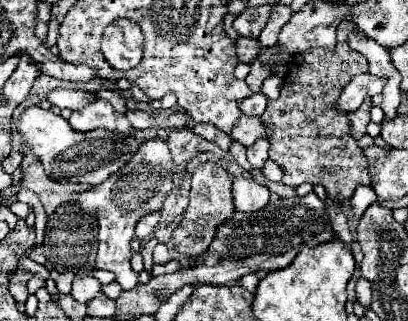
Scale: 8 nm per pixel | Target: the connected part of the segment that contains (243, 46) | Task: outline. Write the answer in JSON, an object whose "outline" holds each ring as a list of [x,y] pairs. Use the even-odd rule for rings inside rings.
{"outline":[[[239,37],[237,39],[237,57],[243,63],[253,63],[259,53],[263,53],[263,47],[259,47],[259,41],[255,39],[247,39],[247,37]]]}

